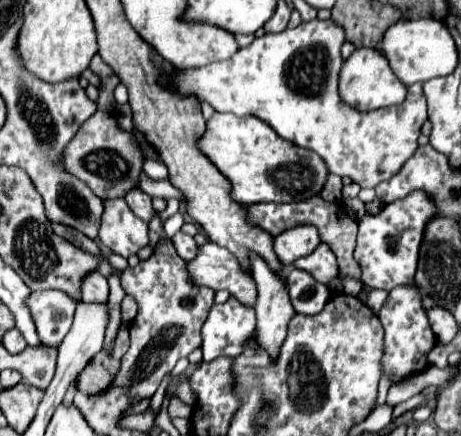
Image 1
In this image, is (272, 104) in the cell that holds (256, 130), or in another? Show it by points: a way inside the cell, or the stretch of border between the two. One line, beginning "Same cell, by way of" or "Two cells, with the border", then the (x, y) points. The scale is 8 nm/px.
Two cells, with the border (221, 113), (232, 113), (237, 117), (256, 117), (258, 120), (264, 121), (269, 125), (279, 137), (282, 137), (282, 140), (295, 144)

